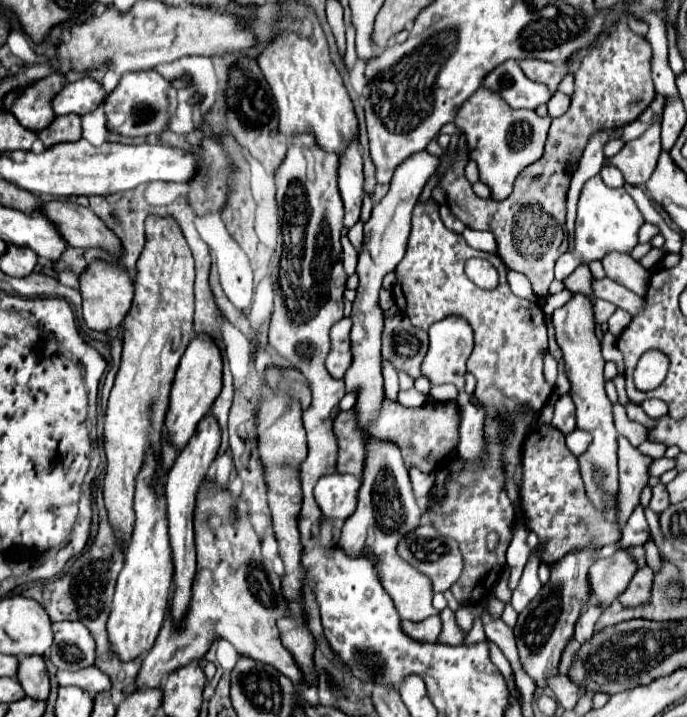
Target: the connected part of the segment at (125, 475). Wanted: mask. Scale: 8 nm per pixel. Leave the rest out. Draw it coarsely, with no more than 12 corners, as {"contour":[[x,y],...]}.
{"contour":[[147,216],[105,414],[109,522],[127,546],[135,478],[161,444],[193,338],[195,268]]}

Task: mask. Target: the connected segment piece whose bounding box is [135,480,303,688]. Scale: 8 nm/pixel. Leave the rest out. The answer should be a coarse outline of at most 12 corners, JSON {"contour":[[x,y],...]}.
{"contour":[[247,500],[195,504],[185,626],[165,618],[135,686],[161,686],[217,638],[303,682],[279,640],[281,580]]}

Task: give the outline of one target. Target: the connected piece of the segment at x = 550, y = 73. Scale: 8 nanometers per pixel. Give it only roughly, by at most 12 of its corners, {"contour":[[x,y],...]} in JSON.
{"contour":[[521,60],[527,78],[547,84],[553,92],[569,72],[565,64]]}

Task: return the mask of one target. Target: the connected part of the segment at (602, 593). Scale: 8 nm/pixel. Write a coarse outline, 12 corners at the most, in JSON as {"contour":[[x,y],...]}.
{"contour":[[625,550],[595,562],[589,580],[603,608],[625,590],[637,560]]}

